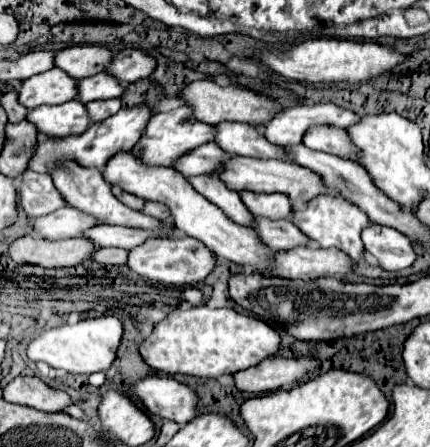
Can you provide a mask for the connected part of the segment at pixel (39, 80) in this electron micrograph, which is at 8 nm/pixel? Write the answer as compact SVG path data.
M59 67L25 79L19 91L19 101L23 101L27 109L35 109L39 105L61 105L75 97L77 81L67 77L67 73L63 73Z

